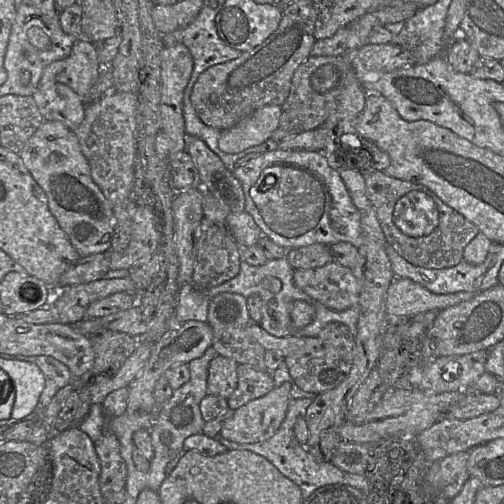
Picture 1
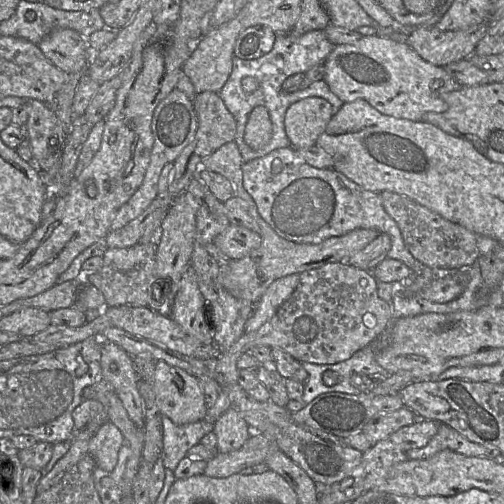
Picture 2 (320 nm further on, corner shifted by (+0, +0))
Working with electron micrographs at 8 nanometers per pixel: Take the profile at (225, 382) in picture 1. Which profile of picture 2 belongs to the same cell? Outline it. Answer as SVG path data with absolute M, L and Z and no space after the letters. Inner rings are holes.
M230 407L215 422L214 433L219 453L239 450L252 434L251 428L236 409Z

